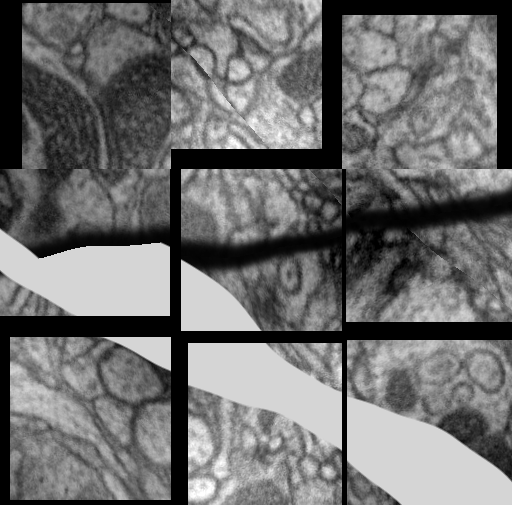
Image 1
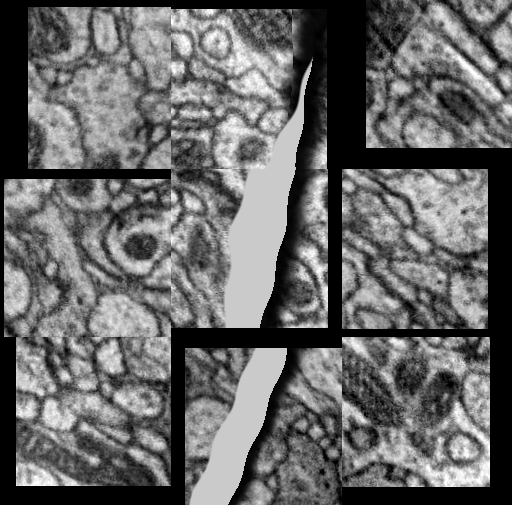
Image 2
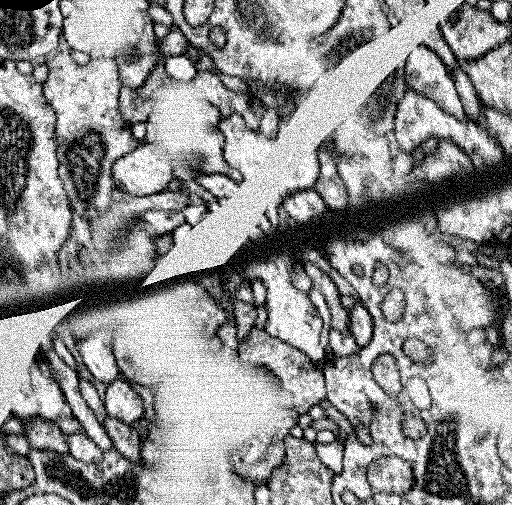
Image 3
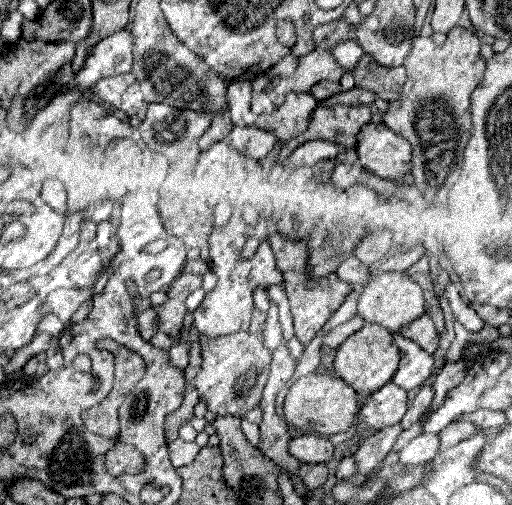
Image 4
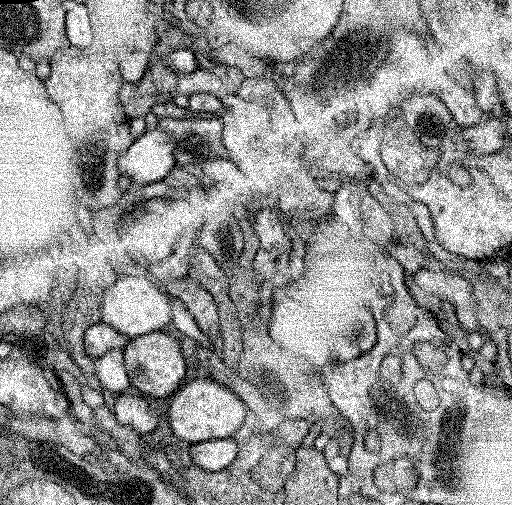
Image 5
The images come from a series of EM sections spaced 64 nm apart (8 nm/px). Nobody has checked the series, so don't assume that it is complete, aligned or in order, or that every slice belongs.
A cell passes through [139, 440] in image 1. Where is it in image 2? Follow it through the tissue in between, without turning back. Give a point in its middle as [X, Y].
[209, 429]

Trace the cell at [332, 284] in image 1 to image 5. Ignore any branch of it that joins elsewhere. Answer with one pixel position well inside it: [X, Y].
[297, 390]

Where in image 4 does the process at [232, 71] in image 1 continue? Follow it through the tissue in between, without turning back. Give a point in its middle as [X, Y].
[261, 105]

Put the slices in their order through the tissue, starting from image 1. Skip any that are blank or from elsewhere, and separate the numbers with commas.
1, 4, 3, 5, 2

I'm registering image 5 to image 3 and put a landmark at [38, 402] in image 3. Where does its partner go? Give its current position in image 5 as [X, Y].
[43, 407]

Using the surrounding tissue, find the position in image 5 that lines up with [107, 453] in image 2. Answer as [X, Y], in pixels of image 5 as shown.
[112, 467]

